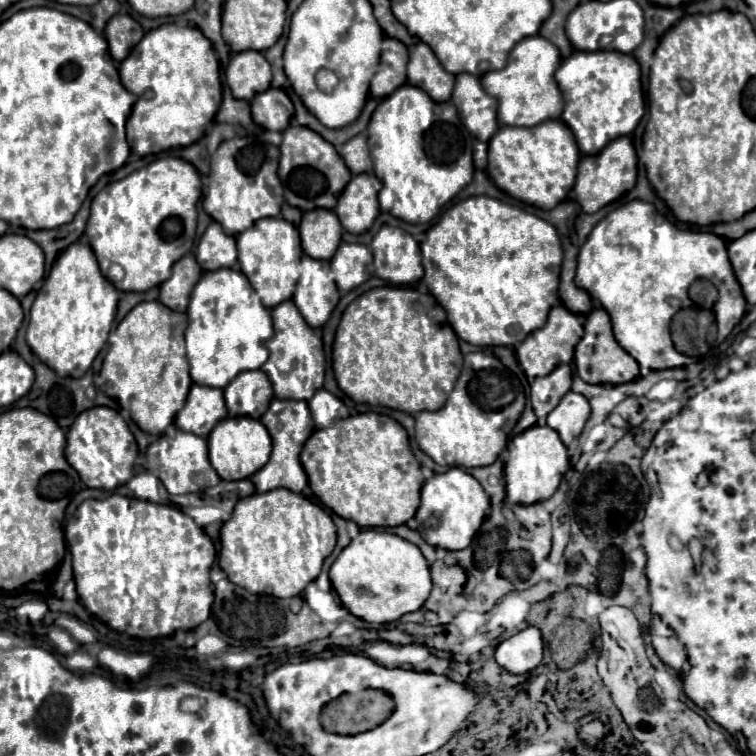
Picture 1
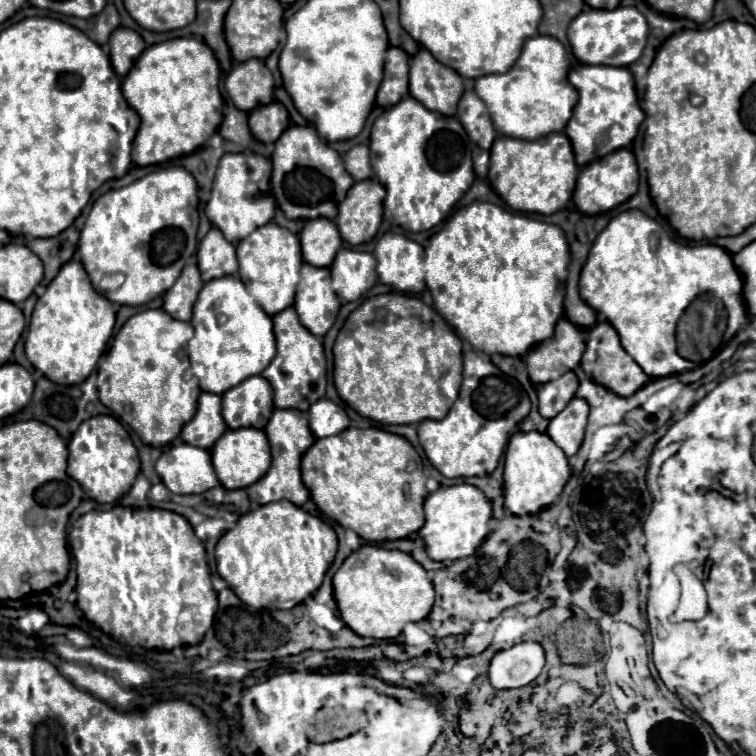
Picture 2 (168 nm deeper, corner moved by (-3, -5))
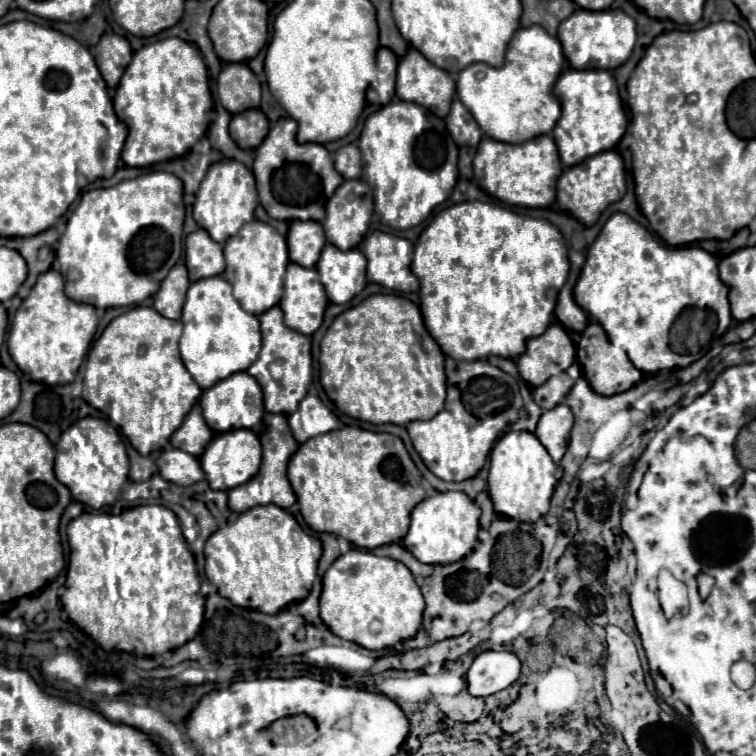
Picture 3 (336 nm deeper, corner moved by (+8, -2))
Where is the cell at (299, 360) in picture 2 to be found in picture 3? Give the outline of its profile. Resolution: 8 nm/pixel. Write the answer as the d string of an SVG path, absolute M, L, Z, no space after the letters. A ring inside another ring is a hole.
M279 307L265 311L259 321L263 347L257 361L247 369L247 373L261 385L267 413L291 415L293 411L297 411L299 401L307 395L307 389L311 385L311 339L307 335L301 335L299 331L285 327L283 311Z

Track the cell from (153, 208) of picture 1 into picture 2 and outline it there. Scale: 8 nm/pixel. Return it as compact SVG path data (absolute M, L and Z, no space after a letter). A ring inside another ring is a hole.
M170 166L170 168L150 172L144 178L124 188L102 194L94 202L88 220L82 228L80 242L78 242L78 256L96 288L104 274L124 272L126 282L118 290L106 292L106 298L116 304L140 306L164 294L168 286L176 282L180 270L184 268L188 258L194 256L196 252L196 230L198 230L198 184L186 168Z

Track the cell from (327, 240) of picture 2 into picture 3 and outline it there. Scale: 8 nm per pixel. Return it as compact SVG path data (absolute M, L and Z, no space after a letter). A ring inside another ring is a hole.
M291 221L287 233L290 261L301 263L303 267L315 267L323 245L325 233L319 221Z

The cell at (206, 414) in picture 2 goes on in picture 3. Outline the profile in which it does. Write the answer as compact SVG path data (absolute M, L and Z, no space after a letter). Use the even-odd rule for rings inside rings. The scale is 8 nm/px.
M195 405L185 417L183 425L171 435L171 445L193 457L201 457L201 451L205 451L205 445L211 441L211 437L213 433L209 427L205 427L205 419L201 419L201 407Z

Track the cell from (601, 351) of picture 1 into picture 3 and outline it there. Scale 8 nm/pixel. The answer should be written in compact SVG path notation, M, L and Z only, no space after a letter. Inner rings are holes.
M591 323L583 333L581 333L581 341L577 345L577 357L583 363L585 369L585 379L591 385L591 389L599 395L617 395L623 393L631 387L635 387L643 373L639 369L633 367L633 363L629 363L627 357L613 357L611 355L611 343L603 331L603 327L599 323Z

